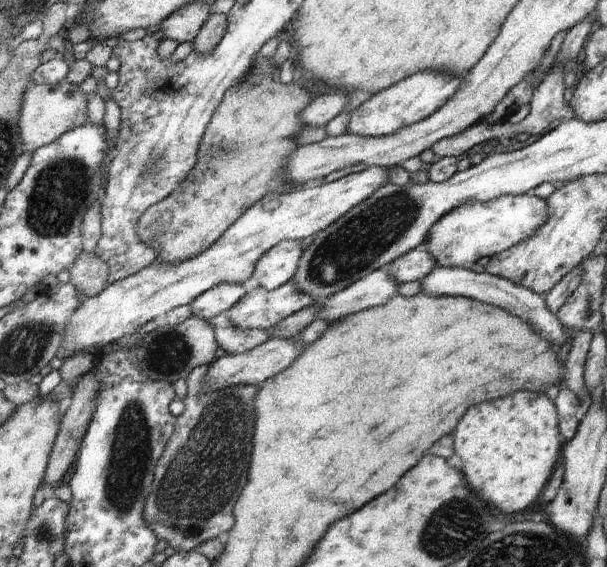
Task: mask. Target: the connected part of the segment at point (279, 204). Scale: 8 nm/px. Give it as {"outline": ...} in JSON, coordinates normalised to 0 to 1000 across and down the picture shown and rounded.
{"outline":[[[610,293],[591,305],[577,305],[542,323],[532,321],[527,326],[516,323],[476,340],[448,340],[442,347],[435,347],[430,354],[425,354],[415,367],[410,367],[402,379],[379,399],[362,423],[357,423],[333,448],[295,464],[275,464],[260,455],[260,459],[254,460],[237,476],[189,499],[178,501],[171,515],[166,515],[161,522],[137,526],[127,550],[114,564],[110,586],[104,594],[104,605],[96,626],[107,633],[122,621],[129,621],[129,617],[158,626],[168,612],[198,600],[208,589],[231,586],[231,578],[241,575],[244,568],[265,563],[270,556],[282,552],[300,538],[315,540],[333,517],[354,504],[366,499],[397,503],[402,497],[409,497],[412,490],[417,490],[423,462],[443,441],[448,441],[451,434],[470,423],[496,425],[501,420],[507,420],[507,416],[517,418],[530,404],[547,397],[565,377],[570,377],[573,370],[582,369],[583,362],[600,354],[601,349],[606,349],[610,342],[638,321],[638,300],[629,295]]]}

